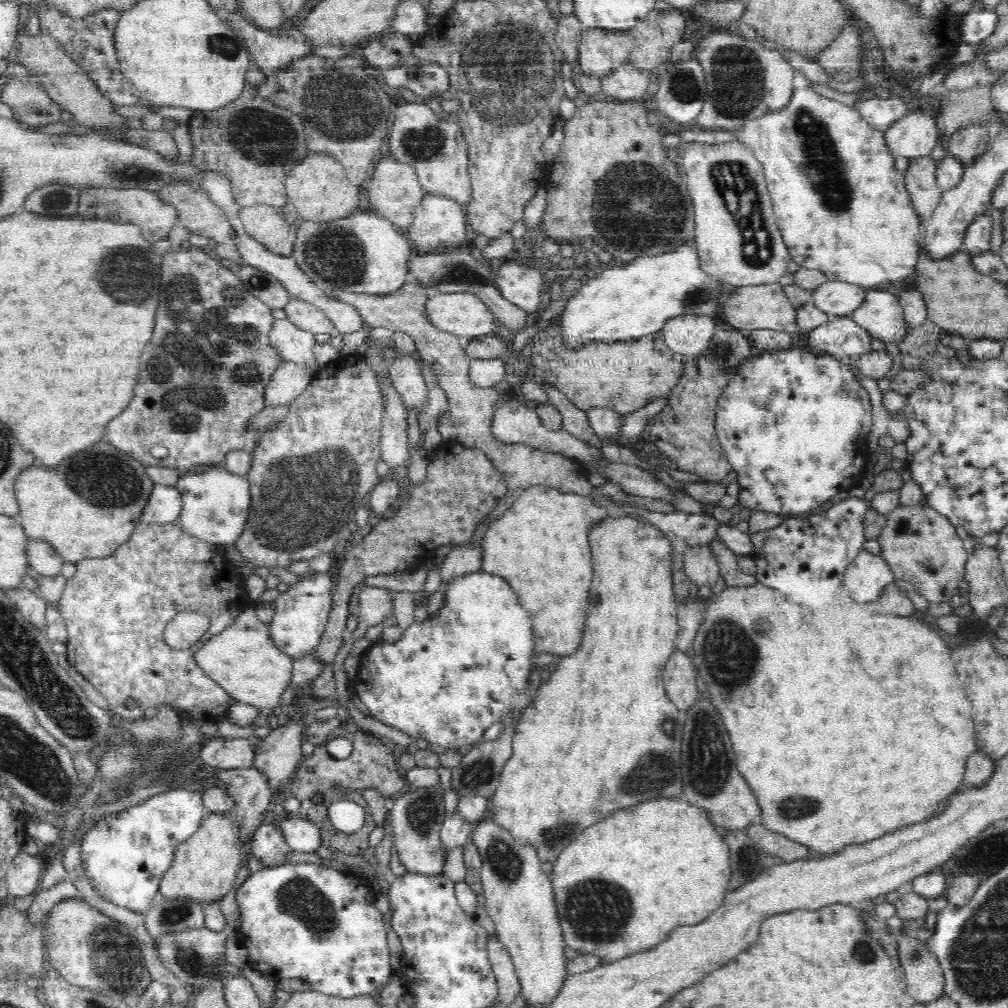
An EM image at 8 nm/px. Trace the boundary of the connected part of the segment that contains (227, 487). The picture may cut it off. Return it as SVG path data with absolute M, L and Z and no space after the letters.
M221 465L182 475L175 487L182 497L182 513L178 518L188 535L225 546L234 543L248 526L251 493L246 475L227 472Z

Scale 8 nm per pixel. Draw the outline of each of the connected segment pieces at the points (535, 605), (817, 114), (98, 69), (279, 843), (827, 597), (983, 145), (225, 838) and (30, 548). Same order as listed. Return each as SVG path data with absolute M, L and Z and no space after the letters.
M533 485L518 496L513 506L487 528L480 544L480 570L504 578L516 590L519 603L532 617L534 652L555 654L562 658L578 648L588 616L588 590L592 584L592 556L588 532L608 518L609 511L594 503L590 496Z
M808 86L794 88L792 98L790 98L790 102L788 102L785 108L770 112L765 116L760 116L757 120L750 120L748 123L744 122L740 128L732 130L732 133L734 133L736 140L746 144L754 152L758 161L762 162L762 166L764 166L764 176L766 176L766 182L768 182L770 198L774 202L773 211L777 218L777 225L780 233L782 233L782 239L784 239L784 243L786 243L786 247L788 248L788 253L796 264L804 268L819 270L828 277L829 281L837 280L853 285L860 285L867 291L872 288L878 288L881 283L900 282L900 286L907 287L903 298L903 315L904 321L906 321L906 329L909 331L911 328L918 327L919 324L927 320L926 303L920 291L910 281L922 250L921 241L924 235L924 223L912 206L910 193L908 193L908 190L904 186L904 172L894 167L896 156L886 147L886 139L884 139L885 129L877 129L866 123L856 107L846 106L835 102L835 100L822 97Z
M40 2L30 4L36 9L35 13L40 20L41 34L52 36L70 55L80 68L86 71L96 87L116 106L134 106L142 102L138 89L123 75L115 49L115 29L121 13L113 9L103 9L84 18L72 18L65 12L57 10L51 5Z
M276 821L261 824L250 840L250 847L253 857L260 858L266 867L284 865L284 856L291 850Z
M848 496L828 511L816 511L810 514L788 517L776 528L760 532L749 532L752 541L752 552L747 556L756 561L754 579L776 591L782 591L792 602L804 604L810 610L818 610L834 600L838 586L842 584L846 567L864 549L865 529L864 514L869 510L869 497L858 498Z
M970 125L954 132L948 140L950 156L963 164L973 163L982 153L986 152L989 144L989 132L982 125Z
M207 812L195 834L176 847L171 867L164 873L159 891L166 899L192 899L204 905L216 903L232 890L240 868L238 822L233 815Z
M30 539L27 542L25 553L29 565L40 575L57 575L62 570L65 560L60 556L50 543Z

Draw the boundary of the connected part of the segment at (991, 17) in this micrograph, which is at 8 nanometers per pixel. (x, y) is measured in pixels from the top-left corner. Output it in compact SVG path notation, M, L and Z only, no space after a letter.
M973 9L961 21L961 36L963 42L978 47L989 38L996 29L999 15L994 10Z

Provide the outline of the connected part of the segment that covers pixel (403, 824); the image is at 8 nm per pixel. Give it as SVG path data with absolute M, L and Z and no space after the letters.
M440 783L436 786L408 787L394 796L395 803L388 818L393 828L393 848L410 873L440 875L444 868L447 856L442 849L440 834L447 813L439 788Z

